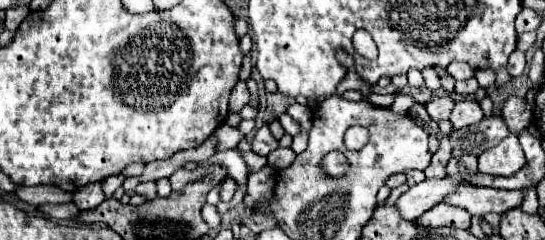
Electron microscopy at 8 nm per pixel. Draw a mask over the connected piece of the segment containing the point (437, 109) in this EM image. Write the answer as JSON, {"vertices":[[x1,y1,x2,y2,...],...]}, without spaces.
{"vertices":[[440,96,440,98,430,100,426,104,426,110,434,122,442,122,442,120,448,120,452,106,454,106,454,100,450,96]]}

